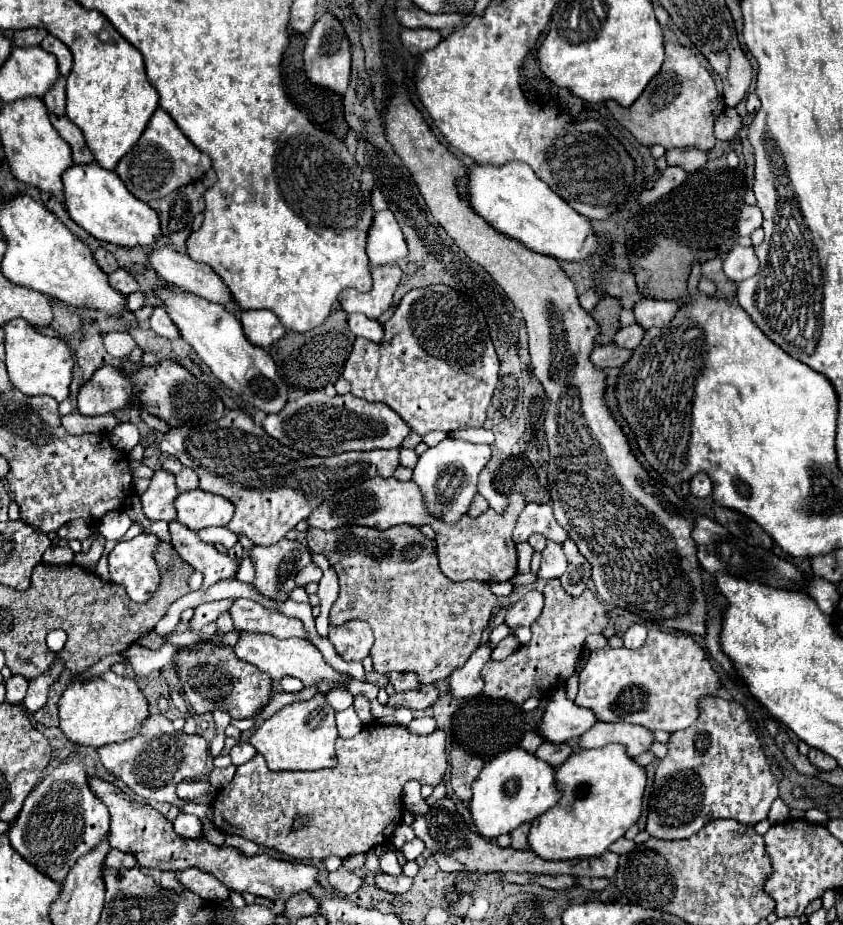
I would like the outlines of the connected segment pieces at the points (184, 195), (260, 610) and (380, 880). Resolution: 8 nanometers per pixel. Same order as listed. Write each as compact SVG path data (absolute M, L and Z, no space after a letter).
M191 182L165 198L149 202L149 206L159 214L161 234L169 238L175 248L185 248L191 234L191 222L195 214L203 212L205 208L203 192L205 186L201 182Z
M235 600L229 608L229 614L237 630L267 632L277 638L305 638L305 630L299 618L269 612L253 600Z
M381 872L381 874L377 874L375 884L377 884L379 888L383 888L383 890L391 892L391 894L403 894L403 892L407 892L407 890L411 888L413 878L407 878L405 874L389 876L389 874L383 874L383 872Z

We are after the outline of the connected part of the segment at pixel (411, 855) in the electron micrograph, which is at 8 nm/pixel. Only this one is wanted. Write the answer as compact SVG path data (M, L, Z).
M415 838L413 842L407 842L407 844L403 846L403 854L405 854L407 860L415 860L417 856L423 854L423 850L425 850L425 844L423 844L419 838Z

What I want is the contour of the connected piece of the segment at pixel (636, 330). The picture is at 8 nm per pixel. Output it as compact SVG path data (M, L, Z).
M631 324L627 328L621 328L613 342L621 348L631 348L633 350L633 348L637 348L637 344L641 344L643 336L645 336L645 330L639 324Z

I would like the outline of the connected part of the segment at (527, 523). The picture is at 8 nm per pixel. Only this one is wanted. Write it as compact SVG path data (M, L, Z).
M527 504L525 510L519 516L517 528L513 532L513 540L515 542L525 542L535 532L543 534L545 538L549 538L553 542L559 542L559 544L565 538L569 538L565 528L561 528L557 524L557 520L553 518L553 508L549 504Z

